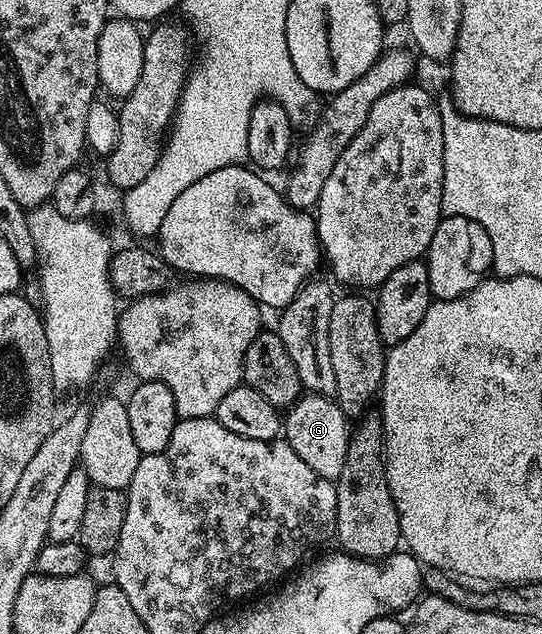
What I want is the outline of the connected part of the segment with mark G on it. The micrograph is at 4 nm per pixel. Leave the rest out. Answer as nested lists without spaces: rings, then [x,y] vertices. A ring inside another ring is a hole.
[[[301,393],[298,401],[287,407],[283,415],[282,438],[318,476],[333,483],[342,476],[342,464],[346,464],[346,448],[350,448],[352,430],[348,415],[342,412],[335,397]]]

